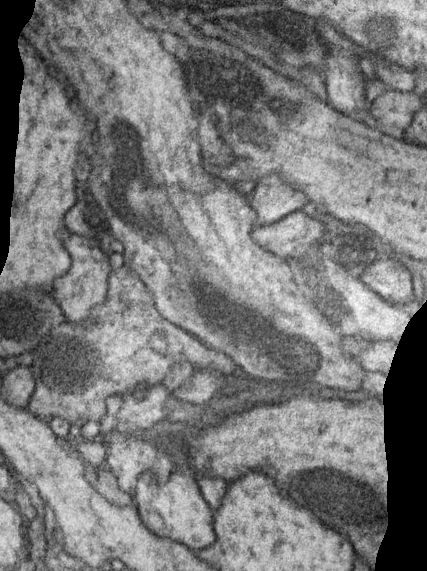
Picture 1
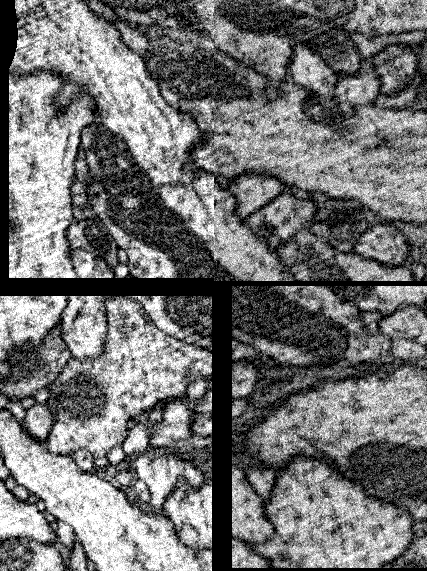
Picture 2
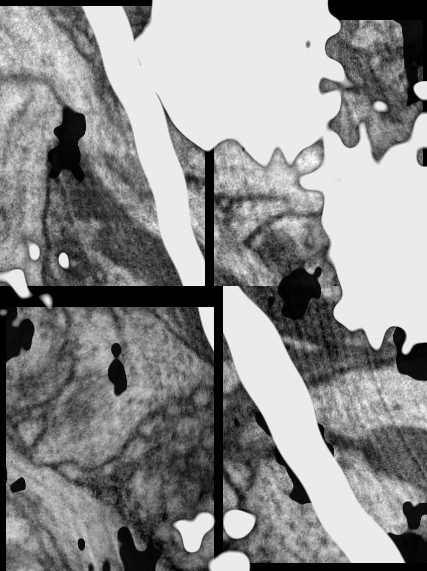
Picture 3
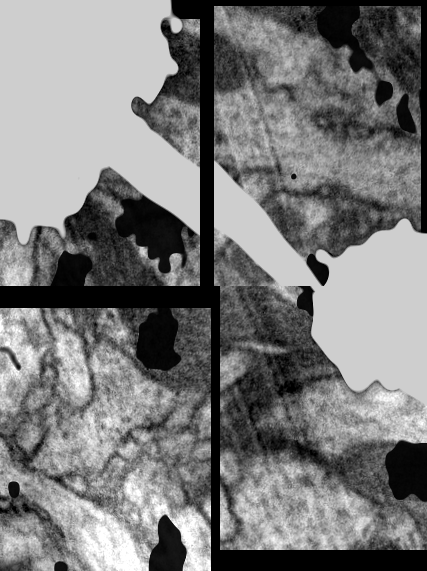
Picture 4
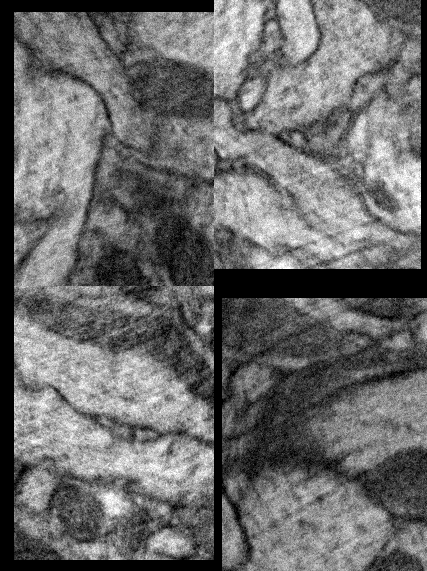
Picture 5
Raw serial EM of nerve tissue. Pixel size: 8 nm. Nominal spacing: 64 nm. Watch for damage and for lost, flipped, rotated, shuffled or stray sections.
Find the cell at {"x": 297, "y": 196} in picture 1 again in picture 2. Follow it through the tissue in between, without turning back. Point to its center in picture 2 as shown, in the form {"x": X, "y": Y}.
{"x": 253, "y": 192}

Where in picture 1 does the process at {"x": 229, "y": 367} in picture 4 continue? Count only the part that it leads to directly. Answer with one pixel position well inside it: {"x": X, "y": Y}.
{"x": 199, "y": 389}

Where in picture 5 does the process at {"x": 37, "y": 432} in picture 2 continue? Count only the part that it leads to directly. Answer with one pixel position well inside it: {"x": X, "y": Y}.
{"x": 253, "y": 90}

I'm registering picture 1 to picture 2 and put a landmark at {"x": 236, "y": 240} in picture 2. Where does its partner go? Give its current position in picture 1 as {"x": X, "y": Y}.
{"x": 243, "y": 249}

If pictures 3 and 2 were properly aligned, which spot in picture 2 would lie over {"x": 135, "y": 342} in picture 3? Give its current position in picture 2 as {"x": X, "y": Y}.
{"x": 122, "y": 340}

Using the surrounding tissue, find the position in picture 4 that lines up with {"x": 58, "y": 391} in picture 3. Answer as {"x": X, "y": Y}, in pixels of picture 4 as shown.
{"x": 46, "y": 401}

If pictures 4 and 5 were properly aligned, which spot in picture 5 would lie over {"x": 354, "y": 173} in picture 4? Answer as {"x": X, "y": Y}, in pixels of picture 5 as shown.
{"x": 145, "y": 472}

